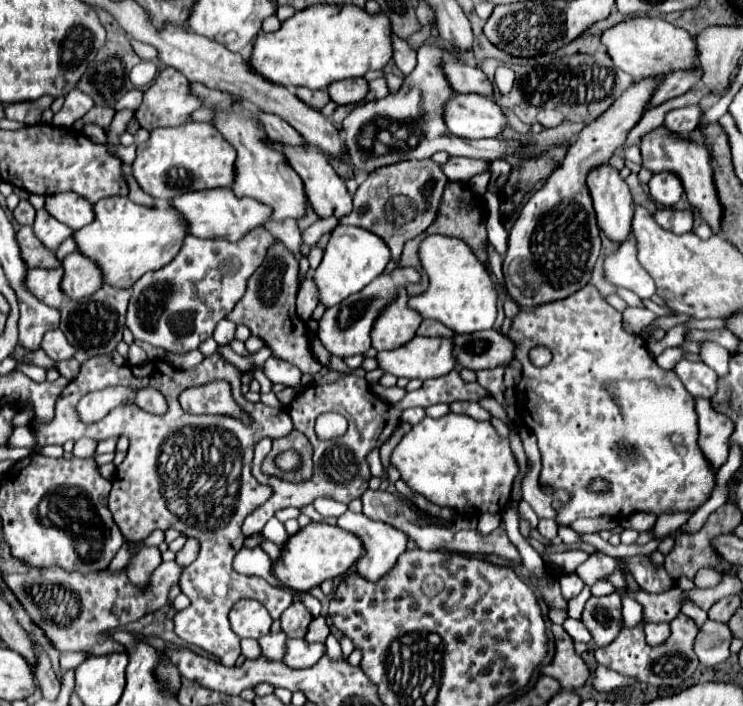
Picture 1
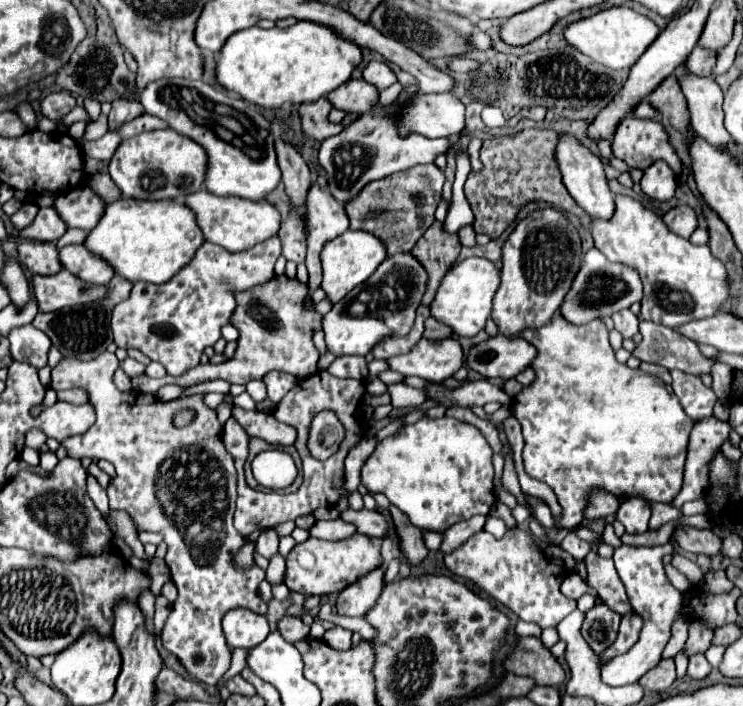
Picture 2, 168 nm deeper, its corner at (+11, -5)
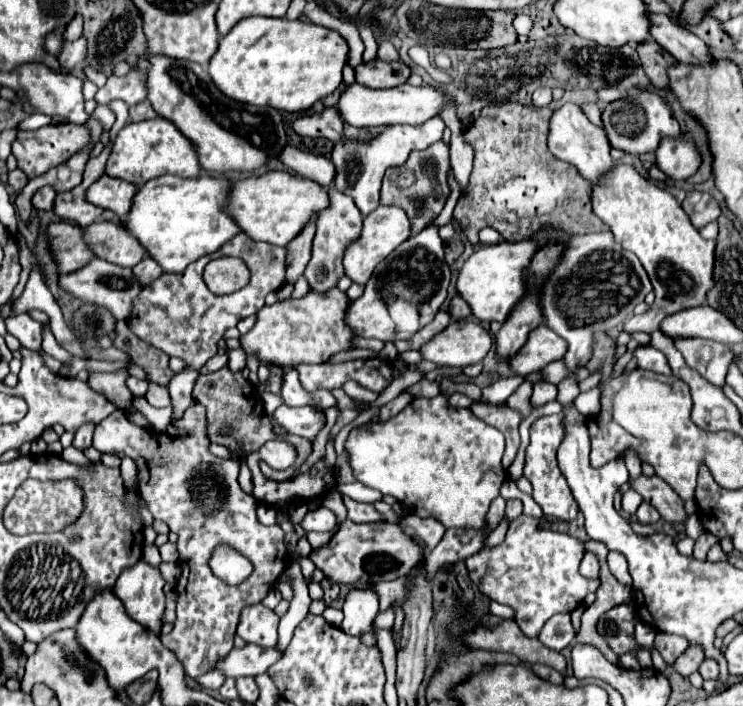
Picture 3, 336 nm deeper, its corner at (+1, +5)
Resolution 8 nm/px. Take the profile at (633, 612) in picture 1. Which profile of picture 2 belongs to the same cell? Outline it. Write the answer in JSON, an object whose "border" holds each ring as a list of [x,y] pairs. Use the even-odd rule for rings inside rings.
{"border":[[[568,574],[568,578],[562,582],[562,594],[564,596],[568,596],[568,598],[574,598],[574,600],[578,600],[580,596],[584,596],[584,594],[591,594],[595,598],[598,597],[598,594],[593,588],[590,588],[578,574]]]}

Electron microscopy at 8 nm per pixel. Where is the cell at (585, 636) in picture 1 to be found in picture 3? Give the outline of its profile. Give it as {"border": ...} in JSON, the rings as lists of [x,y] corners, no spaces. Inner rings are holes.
{"border":[[[558,614],[546,622],[542,632],[538,634],[540,642],[544,646],[550,646],[552,650],[562,650],[572,644],[574,640],[574,628],[570,622],[570,614]]]}

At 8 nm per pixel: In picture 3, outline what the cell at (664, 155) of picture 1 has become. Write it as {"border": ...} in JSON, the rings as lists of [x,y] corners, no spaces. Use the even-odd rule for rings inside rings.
{"border":[[[640,92],[638,96],[626,96],[624,100],[608,104],[602,112],[602,120],[604,120],[604,128],[608,132],[608,140],[610,140],[612,148],[618,148],[622,152],[636,154],[636,156],[654,152],[658,148],[660,140],[666,136],[668,138],[680,136],[680,126],[674,120],[674,116],[670,114],[664,100],[650,92]]]}

